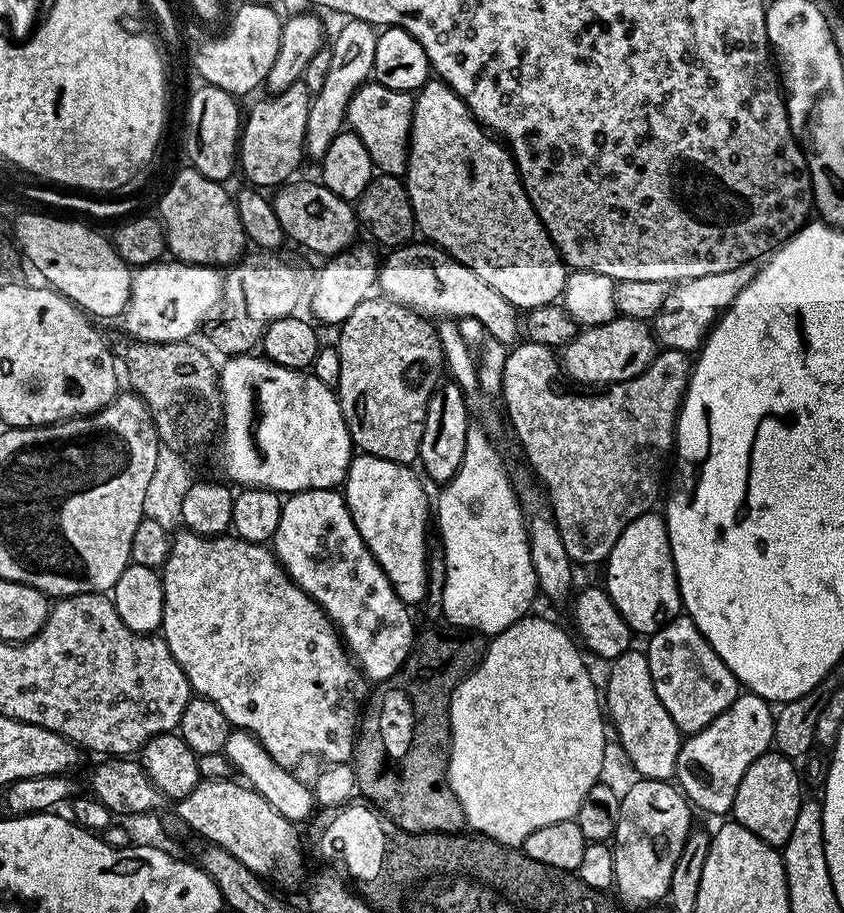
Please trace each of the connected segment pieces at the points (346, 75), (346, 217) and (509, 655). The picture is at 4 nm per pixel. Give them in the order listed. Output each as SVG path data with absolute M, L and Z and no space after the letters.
M347 19L344 26L339 30L334 42L331 41L332 50L329 73L326 74L325 85L322 90L315 93L309 101L307 114L307 132L305 138L305 153L314 160L321 160L329 149L334 138L343 131L346 124L348 106L350 98L356 93L361 84L365 83L370 77L374 62L374 49L377 45L377 31L373 25L364 23L361 20Z
M323 182L296 183L285 183L275 193L277 196L271 197L272 209L274 214L278 214L278 222L285 237L312 252L317 252L318 255L324 256L323 258L331 258L345 248L353 247L357 239L356 232L358 233L355 207L338 194L334 194L334 190L330 190Z
M529 614L523 616L518 622L514 622L514 626L510 626L506 630L499 632L497 636L491 637L487 641L486 651L479 664L468 673L468 676L452 691L452 704L448 707L450 710L450 718L452 719L452 753L448 759L448 781L454 790L454 794L458 798L458 802L462 802L462 810L467 827L473 833L489 836L492 840L496 840L505 846L520 846L523 845L525 838L530 834L534 834L534 830L542 830L542 826L550 826L550 822L562 822L563 820L573 819L578 814L578 806L582 806L582 798L586 798L586 794L590 794L590 786L594 786L601 779L600 771L604 768L604 724L606 728L606 716L602 711L602 696L596 692L596 684L592 681L592 676L588 673L588 664L580 657L581 649L578 647L577 641L571 635L567 636L558 625L552 620L543 620L537 614Z

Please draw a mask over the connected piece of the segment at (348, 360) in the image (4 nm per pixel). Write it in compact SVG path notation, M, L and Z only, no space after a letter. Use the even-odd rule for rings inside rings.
M369 298L363 300L362 303L354 310L354 314L350 314L350 318L346 318L343 324L339 325L340 341L338 347L340 349L340 361L342 362L342 374L340 380L335 386L335 391L340 398L340 409L344 415L346 426L350 430L350 438L353 445L365 456L377 456L378 458L386 458L390 462L398 462L399 464L411 465L413 461L420 455L420 439L422 438L422 430L424 429L424 411L428 408L428 403L433 392L436 391L441 383L441 374L445 371L445 360L443 348L439 344L441 333L436 330L437 326L431 319L426 316L420 316L412 309L408 309L404 305L400 305L396 301L387 298Z

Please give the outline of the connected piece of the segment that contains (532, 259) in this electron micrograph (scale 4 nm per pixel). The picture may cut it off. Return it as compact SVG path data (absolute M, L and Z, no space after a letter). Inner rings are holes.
M439 78L429 79L428 83L415 93L414 99L416 105L412 115L412 139L408 145L406 185L417 229L421 233L424 231L428 235L425 237L432 244L445 250L453 259L472 268L473 272L486 282L486 285L492 286L498 294L508 299L517 310L527 310L557 303L564 295L569 269L566 267L564 259L560 257L560 252L554 246L554 242L548 237L548 232L542 226L542 222L526 194L524 183L520 181L520 171L516 168L516 161L512 159L512 153L484 125L477 122L472 111L466 106L466 102L443 80Z

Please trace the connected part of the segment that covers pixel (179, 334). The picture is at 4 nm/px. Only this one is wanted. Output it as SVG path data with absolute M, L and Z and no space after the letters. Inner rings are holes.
M177 260L156 261L135 269L131 280L131 294L122 313L122 321L130 338L141 342L168 343L191 339L199 327L205 325L216 307L224 288L223 271L215 265L188 264Z

